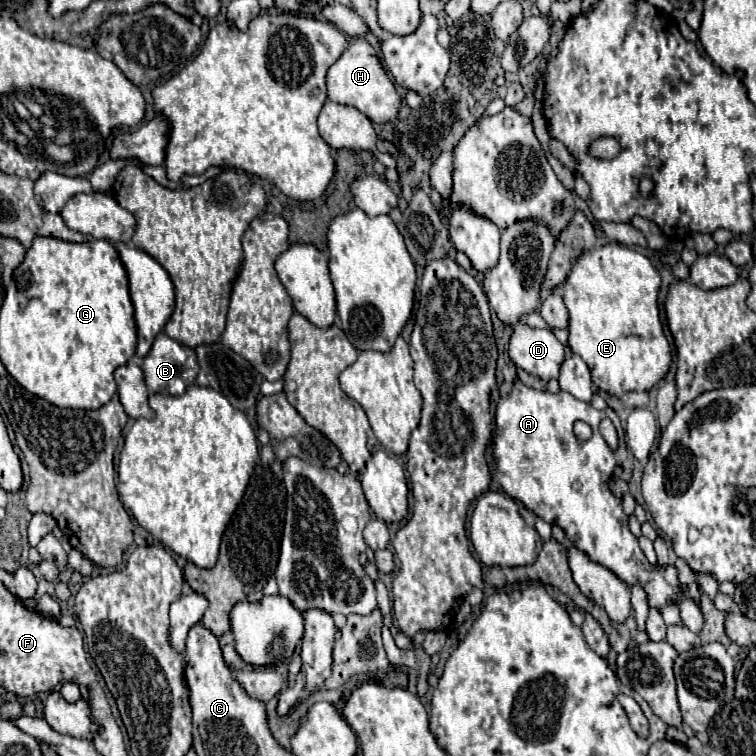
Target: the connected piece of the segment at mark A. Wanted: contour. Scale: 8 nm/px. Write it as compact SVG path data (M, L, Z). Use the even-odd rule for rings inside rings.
M516 378L510 394L500 398L496 406L492 456L498 464L498 482L506 494L524 502L524 506L542 520L562 526L566 536L582 552L594 562L612 568L628 586L636 580L642 582L650 606L662 608L666 602L678 600L680 592L676 592L676 588L680 588L680 582L676 568L650 568L636 536L628 528L622 500L608 488L614 468L628 456L624 430L614 410L598 412L568 392L550 394L548 390L534 390ZM602 418L610 418L618 430L620 444L616 452L612 452L600 436L598 424ZM576 420L592 424L594 434L590 440L582 442L574 436L572 426Z

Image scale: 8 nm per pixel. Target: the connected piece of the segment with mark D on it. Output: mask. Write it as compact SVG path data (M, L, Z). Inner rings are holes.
M516 324L510 346L510 360L542 380L558 378L560 364L564 362L564 346L550 330L530 328L526 324Z

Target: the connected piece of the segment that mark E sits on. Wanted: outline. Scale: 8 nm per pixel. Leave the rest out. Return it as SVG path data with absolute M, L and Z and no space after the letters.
M610 242L576 256L572 260L570 274L562 284L564 304L570 314L568 346L586 362L594 384L616 398L630 390L650 390L670 368L670 344L658 316L658 290L660 276L652 262L644 254L618 242Z

